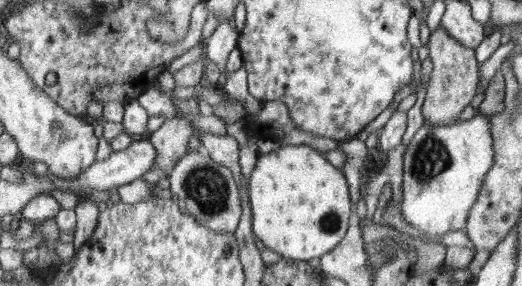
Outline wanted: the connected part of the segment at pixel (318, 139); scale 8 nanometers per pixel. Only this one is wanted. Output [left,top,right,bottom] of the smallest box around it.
[246,100,340,154]

